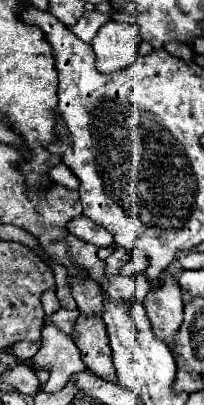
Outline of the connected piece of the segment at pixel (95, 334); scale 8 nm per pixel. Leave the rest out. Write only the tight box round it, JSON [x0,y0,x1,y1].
[74,317,118,383]

